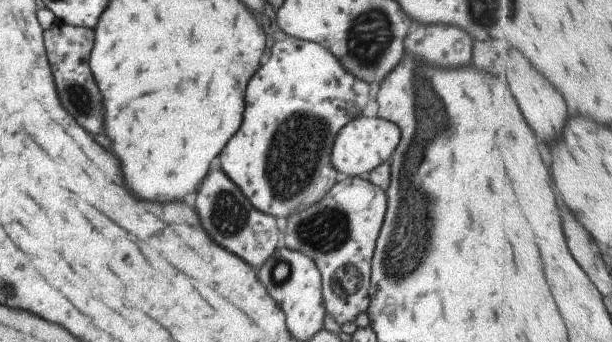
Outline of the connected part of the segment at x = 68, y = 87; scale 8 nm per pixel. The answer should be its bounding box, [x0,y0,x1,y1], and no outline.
[44,22,103,134]

